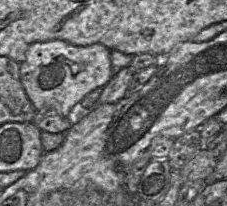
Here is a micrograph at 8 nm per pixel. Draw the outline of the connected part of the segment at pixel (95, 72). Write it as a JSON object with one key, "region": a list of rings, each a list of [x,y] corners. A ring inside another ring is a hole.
{"region":[[[50,40],[32,43],[26,58],[20,64],[20,81],[32,102],[36,112],[40,114],[58,114],[68,117],[74,107],[90,92],[98,87],[104,87],[112,77],[111,54],[102,44],[78,46],[63,40]]]}

